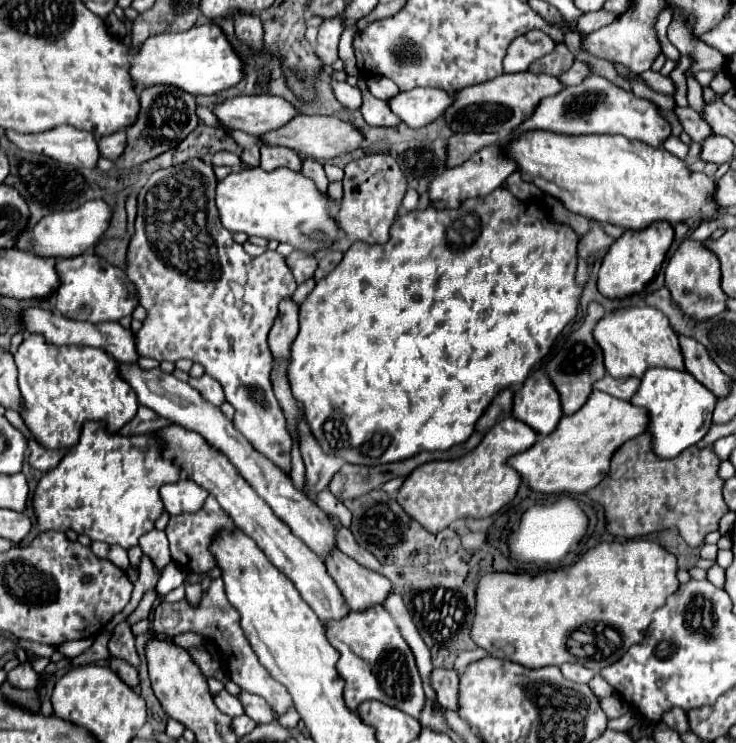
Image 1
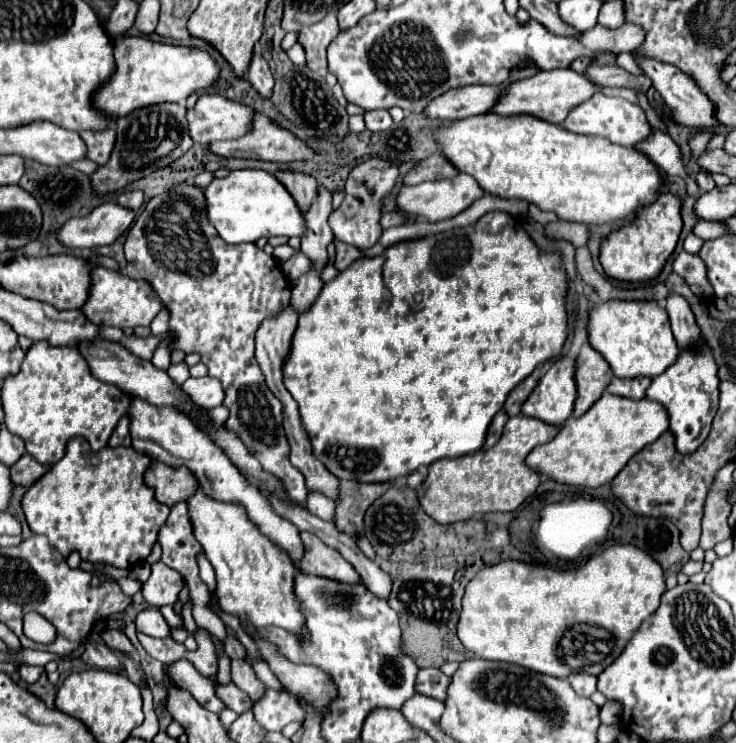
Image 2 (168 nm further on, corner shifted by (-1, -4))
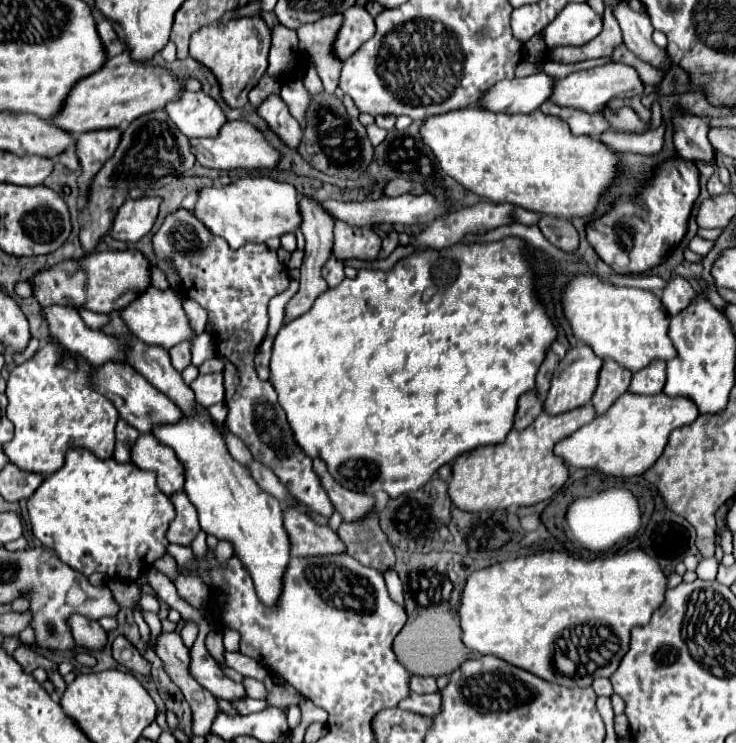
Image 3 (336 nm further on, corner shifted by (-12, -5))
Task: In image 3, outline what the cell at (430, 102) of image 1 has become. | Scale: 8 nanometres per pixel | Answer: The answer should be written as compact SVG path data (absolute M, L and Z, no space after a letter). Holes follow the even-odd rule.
M544 72L526 78L502 80L488 90L480 106L492 112L530 114L538 110L552 96L552 88L554 88L554 78Z

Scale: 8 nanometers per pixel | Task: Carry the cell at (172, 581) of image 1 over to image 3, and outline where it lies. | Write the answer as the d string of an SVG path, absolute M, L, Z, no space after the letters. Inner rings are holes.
M211 631L205 640L205 644L209 653L221 664L226 666L225 659L224 659L224 652L225 648L223 645L223 637L222 634L219 632Z

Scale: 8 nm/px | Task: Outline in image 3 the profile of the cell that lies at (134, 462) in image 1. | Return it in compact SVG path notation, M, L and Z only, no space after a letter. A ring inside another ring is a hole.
M72 448L66 452L64 456L64 466L54 472L52 476L44 478L44 482L38 486L38 490L28 498L28 516L30 516L30 524L32 524L32 534L50 550L56 552L56 556L68 564L70 568L74 568L76 572L84 574L84 576L90 576L94 572L102 572L110 578L122 578L122 580L136 580L140 574L144 574L146 570L152 568L154 560L158 560L160 556L166 554L166 546L168 546L168 540L166 540L166 530L168 530L168 524L174 520L174 506L172 502L168 500L168 496L164 496L158 486L156 486L156 476L152 472L144 472L140 468L136 468L132 462L126 462L126 464L118 464L116 460L108 458L108 460L100 460L96 456L92 456L92 452L84 450L84 448Z

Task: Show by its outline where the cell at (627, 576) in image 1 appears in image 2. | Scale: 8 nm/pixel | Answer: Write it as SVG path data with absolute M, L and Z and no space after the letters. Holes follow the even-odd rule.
M611 545L607 549L603 549L601 553L597 553L587 559L585 565L579 565L573 569L556 569L551 565L542 563L519 563L519 561L501 561L499 565L481 569L465 587L465 595L463 595L463 609L461 609L461 617L459 617L459 625L457 625L457 635L461 639L461 643L473 651L477 657L481 659L491 659L491 661L505 661L505 663L515 663L521 665L525 669L537 671L537 673L545 673L551 677L557 675L569 675L569 665L577 667L577 671L581 673L589 673L589 675L599 675L607 665L611 665L621 651L625 649L625 645L629 643L633 631L637 631L637 627L653 613L657 611L659 603L661 603L661 595L665 593L667 585L665 585L665 577L663 577L663 567L643 549L635 547L635 545Z

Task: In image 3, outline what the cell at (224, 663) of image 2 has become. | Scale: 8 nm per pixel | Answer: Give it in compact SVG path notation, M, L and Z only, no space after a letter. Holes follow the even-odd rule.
M168 544L166 552L168 552L168 554L170 554L170 556L172 556L172 558L174 558L178 564L182 564L182 566L184 566L184 564L188 566L188 564L192 562L190 558L194 556L190 546L176 546L176 544Z

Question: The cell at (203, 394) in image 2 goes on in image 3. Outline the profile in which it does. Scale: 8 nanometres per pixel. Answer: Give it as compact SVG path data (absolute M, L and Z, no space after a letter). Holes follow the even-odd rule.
M214 372L214 374L200 374L190 388L194 390L196 400L202 406L212 406L224 400L224 374L222 372Z

